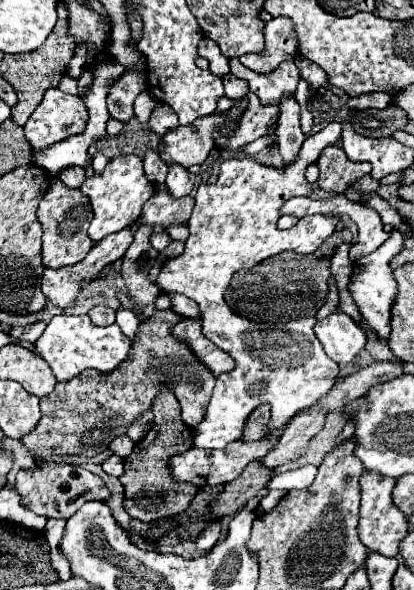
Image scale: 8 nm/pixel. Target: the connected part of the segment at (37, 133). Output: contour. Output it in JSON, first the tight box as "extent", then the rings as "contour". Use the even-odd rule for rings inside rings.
{"extent":[23,89,89,151],"contour":[[[47,89],[45,95],[43,95],[43,101],[33,111],[33,115],[29,117],[23,131],[25,131],[25,137],[27,137],[29,145],[31,145],[31,149],[33,151],[43,151],[45,147],[51,147],[57,141],[63,141],[63,139],[67,139],[71,135],[77,135],[79,131],[85,131],[87,119],[89,119],[87,107],[85,107],[81,97],[63,93],[61,89]]]}

